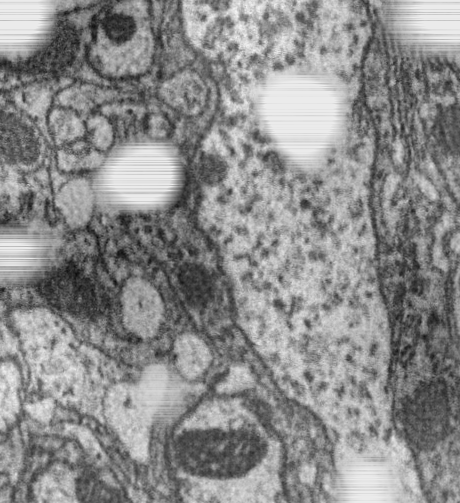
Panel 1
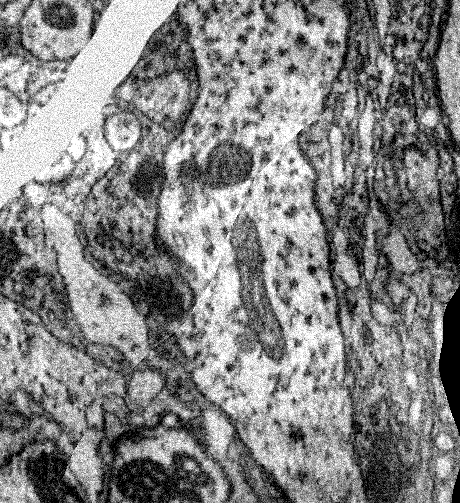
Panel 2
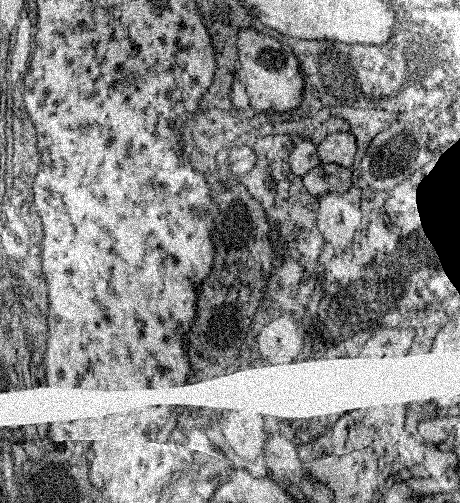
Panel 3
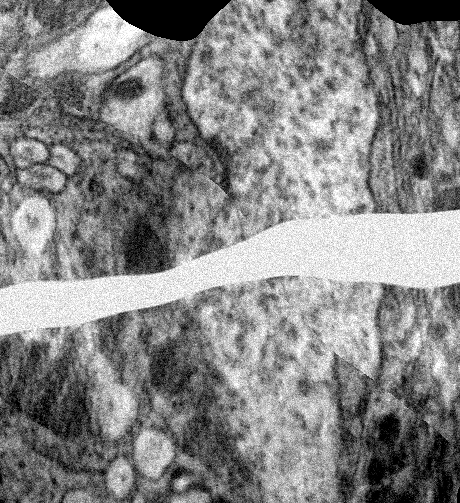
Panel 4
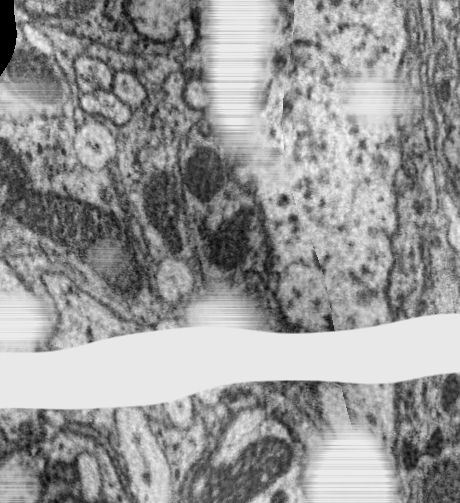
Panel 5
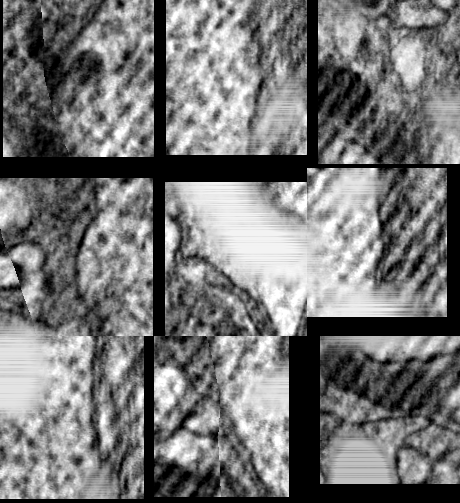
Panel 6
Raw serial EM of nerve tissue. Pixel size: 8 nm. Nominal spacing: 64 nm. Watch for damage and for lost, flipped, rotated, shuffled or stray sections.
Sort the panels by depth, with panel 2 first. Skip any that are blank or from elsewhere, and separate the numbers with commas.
2, 6, 1, 3, 4, 5

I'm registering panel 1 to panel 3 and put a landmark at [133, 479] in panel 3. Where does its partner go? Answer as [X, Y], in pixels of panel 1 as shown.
[349, 408]

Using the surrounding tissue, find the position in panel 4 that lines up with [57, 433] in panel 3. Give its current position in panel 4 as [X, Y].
[339, 457]

